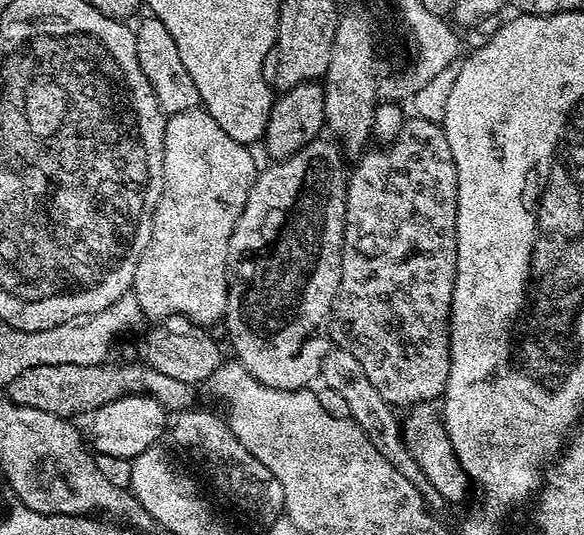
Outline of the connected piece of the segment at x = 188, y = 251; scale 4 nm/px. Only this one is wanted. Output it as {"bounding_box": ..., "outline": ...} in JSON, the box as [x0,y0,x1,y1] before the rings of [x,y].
{"bounding_box":[132,106,256,326],"outline":[[[199,106],[192,110],[184,110],[183,112],[173,113],[166,120],[166,129],[164,130],[164,166],[162,167],[162,193],[158,199],[158,204],[154,208],[154,217],[152,218],[152,234],[148,246],[144,250],[144,254],[140,258],[140,262],[136,266],[136,274],[134,275],[134,286],[132,295],[138,303],[138,311],[143,317],[146,316],[150,322],[162,322],[165,316],[187,316],[187,321],[193,322],[198,326],[210,326],[206,324],[214,324],[223,319],[226,315],[226,300],[230,296],[230,285],[232,276],[226,273],[228,269],[228,261],[230,258],[230,239],[234,233],[236,222],[240,218],[240,214],[244,210],[244,206],[248,202],[248,194],[254,185],[256,175],[256,167],[254,168],[254,156],[249,147],[240,142],[236,142],[232,138],[228,138],[228,134],[224,134],[224,130],[220,130],[220,122],[216,122],[216,118],[212,118],[212,114],[206,112],[205,107]]]}

